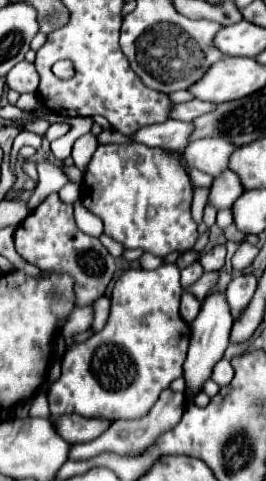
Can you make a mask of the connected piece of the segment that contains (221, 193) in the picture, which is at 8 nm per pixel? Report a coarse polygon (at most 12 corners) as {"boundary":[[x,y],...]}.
{"boundary":[[227,169],[211,185],[209,203],[231,209],[243,191]]}

